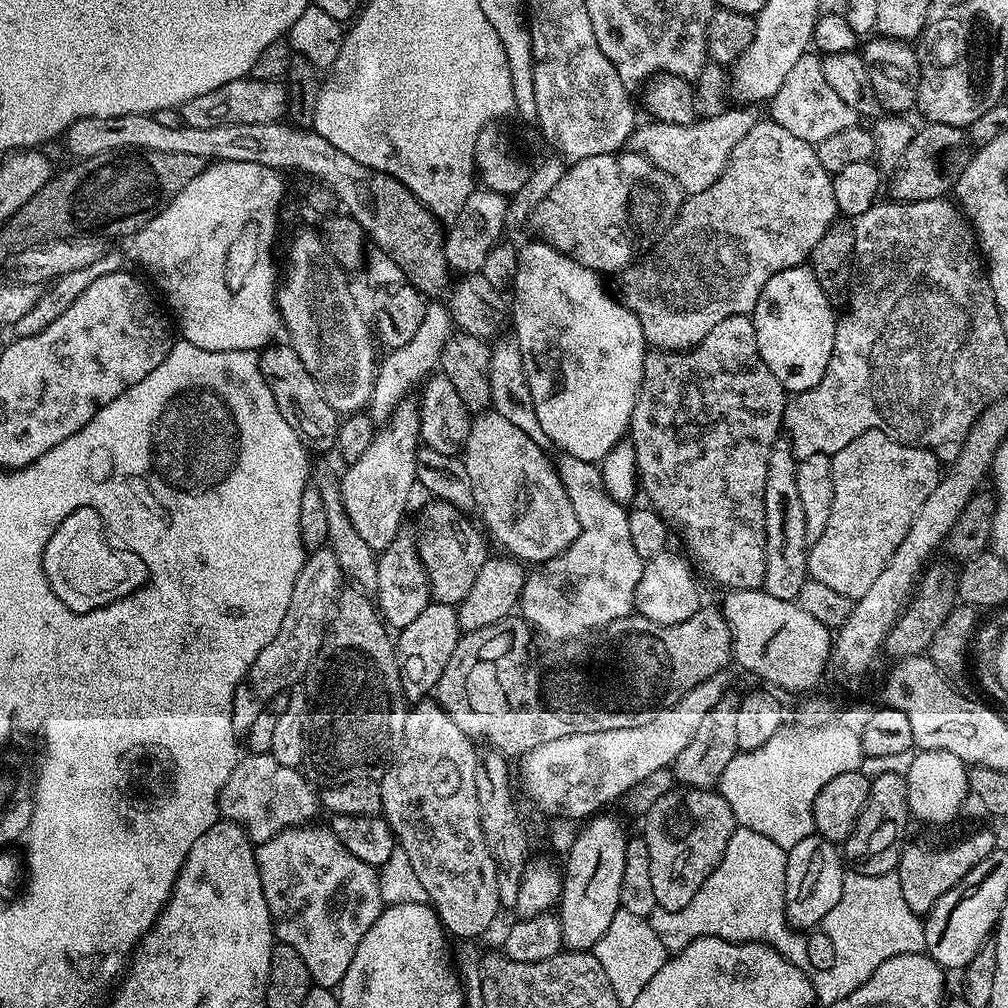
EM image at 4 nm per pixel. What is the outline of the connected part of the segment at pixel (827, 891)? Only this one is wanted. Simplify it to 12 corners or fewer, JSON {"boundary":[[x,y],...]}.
{"boundary":[[825,836],[787,849],[785,906],[796,930],[820,926],[846,864]]}

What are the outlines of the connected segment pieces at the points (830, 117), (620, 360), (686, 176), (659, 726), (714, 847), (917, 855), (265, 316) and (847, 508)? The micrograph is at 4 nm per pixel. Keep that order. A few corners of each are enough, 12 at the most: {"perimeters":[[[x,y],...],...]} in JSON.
{"perimeters":[[[815,51],[794,62],[770,118],[808,144],[857,127]],[[552,244],[516,260],[534,414],[591,464],[625,439],[638,318]],[[725,107],[695,124],[641,123],[631,151],[685,193],[724,173],[758,116]],[[728,672],[642,726],[519,757],[540,808],[587,821],[667,769],[725,699]],[[681,787],[642,820],[657,905],[681,910],[738,827],[719,791]],[[990,829],[949,848],[908,844],[898,875],[910,908],[927,914],[986,854]],[[209,163],[131,237],[202,350],[282,328],[281,169]],[[863,432],[832,457],[808,575],[855,602],[941,480],[927,448]]]}

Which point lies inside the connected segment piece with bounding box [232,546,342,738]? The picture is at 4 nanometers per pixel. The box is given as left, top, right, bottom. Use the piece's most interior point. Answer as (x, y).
(282, 665)

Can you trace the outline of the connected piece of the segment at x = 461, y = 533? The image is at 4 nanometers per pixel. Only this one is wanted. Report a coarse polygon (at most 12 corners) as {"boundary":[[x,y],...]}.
{"boundary":[[433,499],[416,551],[437,604],[458,606],[488,561],[489,541]]}

